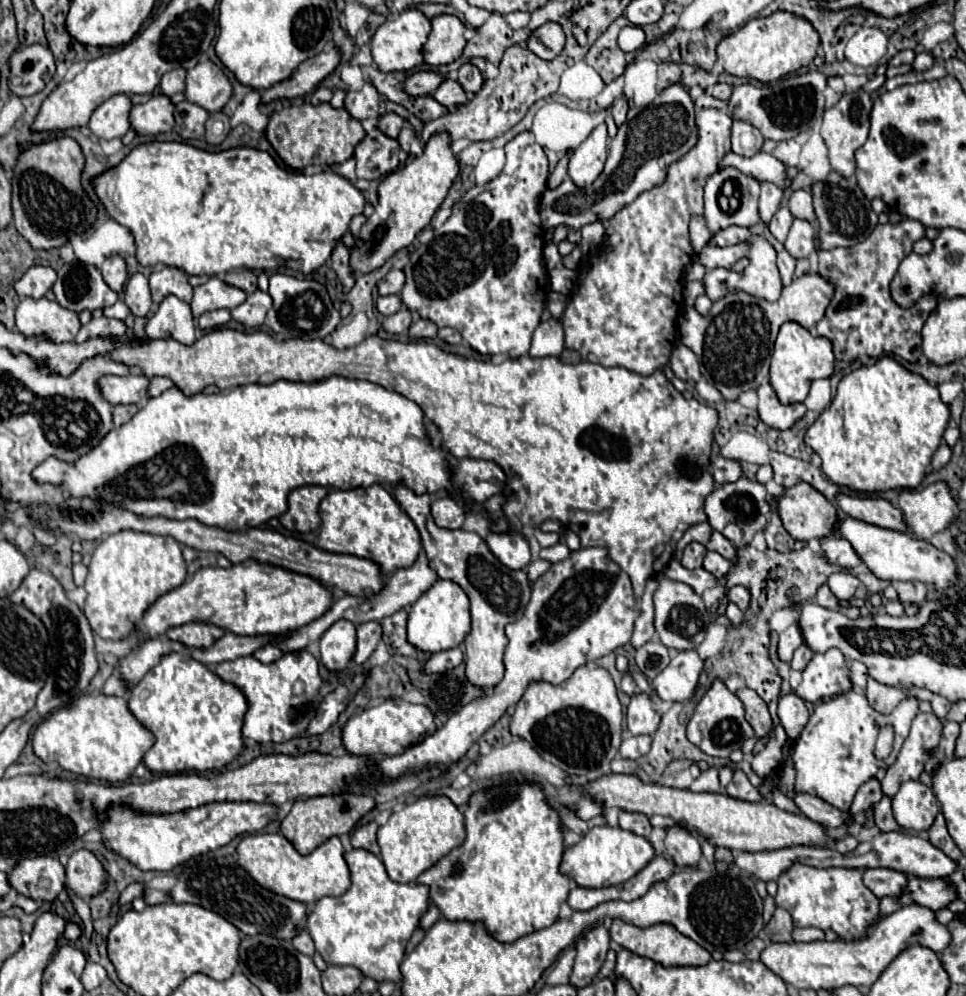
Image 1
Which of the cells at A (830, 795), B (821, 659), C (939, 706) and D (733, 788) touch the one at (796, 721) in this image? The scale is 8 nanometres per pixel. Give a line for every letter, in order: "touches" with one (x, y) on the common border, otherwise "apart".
A: touches (804, 727)
B: touches (801, 697)
C: apart
D: apart

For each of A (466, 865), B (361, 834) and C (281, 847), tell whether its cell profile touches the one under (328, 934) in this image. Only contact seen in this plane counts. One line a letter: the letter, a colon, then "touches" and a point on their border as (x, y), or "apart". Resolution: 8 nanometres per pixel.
A: touches (428, 889)
B: touches (365, 850)
C: touches (349, 879)

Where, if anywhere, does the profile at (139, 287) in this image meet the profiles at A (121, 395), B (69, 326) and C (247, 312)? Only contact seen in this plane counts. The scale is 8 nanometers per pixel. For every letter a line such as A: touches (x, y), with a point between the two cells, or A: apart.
A: apart
B: apart
C: apart

